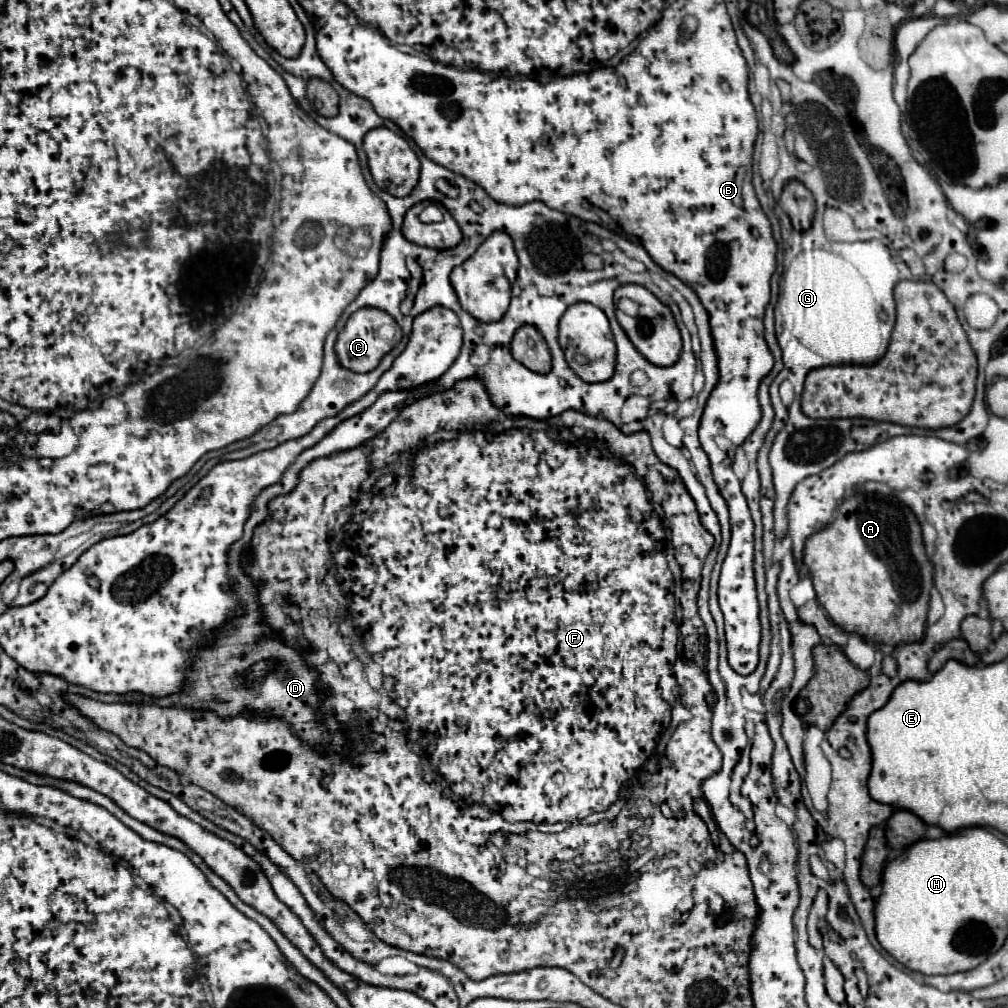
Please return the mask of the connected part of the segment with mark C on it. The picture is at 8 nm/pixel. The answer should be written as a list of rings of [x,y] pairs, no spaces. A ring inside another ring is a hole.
[[[364,307],[364,309],[358,309],[356,313],[350,315],[344,331],[338,335],[336,355],[338,355],[338,361],[340,361],[344,367],[348,367],[348,369],[352,369],[352,371],[356,371],[356,373],[368,373],[368,371],[372,371],[372,369],[380,363],[380,359],[400,341],[400,337],[402,337],[402,329],[400,329],[398,323],[394,321],[394,317],[390,317],[390,315],[388,315],[386,311],[382,311],[382,309]],[[386,323],[388,323],[390,327],[394,327],[394,337],[392,337],[392,339],[382,339],[382,337],[378,335],[378,329],[380,329],[382,325],[386,325]]]

